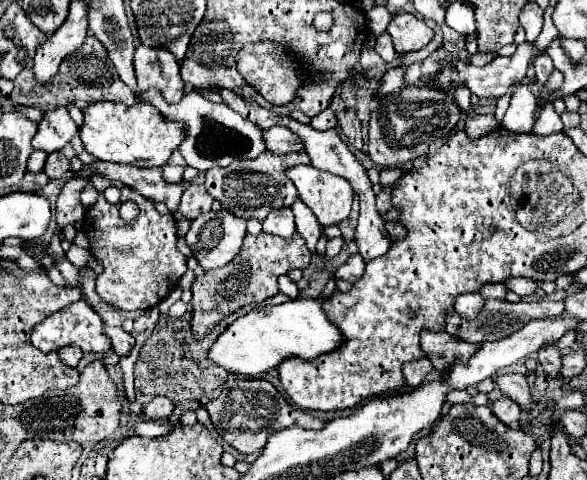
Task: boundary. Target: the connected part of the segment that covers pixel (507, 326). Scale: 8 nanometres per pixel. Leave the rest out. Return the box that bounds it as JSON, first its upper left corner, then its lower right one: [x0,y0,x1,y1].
[461,299,563,343]

